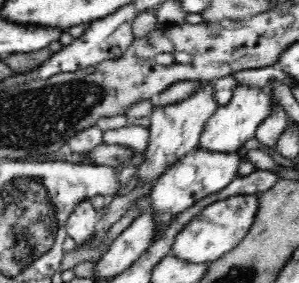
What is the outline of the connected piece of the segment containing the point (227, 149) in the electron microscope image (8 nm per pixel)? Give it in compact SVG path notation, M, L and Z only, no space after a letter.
M237 85L233 96L225 105L221 105L216 112L207 120L205 129L200 135L200 147L209 151L221 153L237 153L245 145L247 139L255 137L255 129L261 125L275 110L282 108L272 93L266 88L257 86Z

